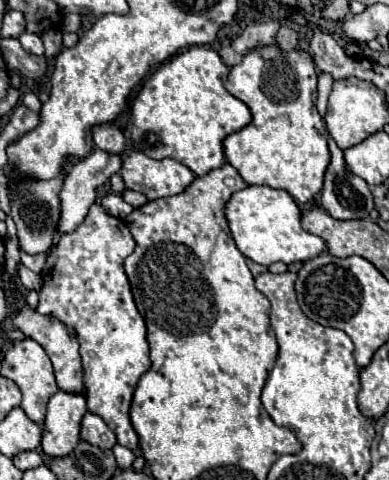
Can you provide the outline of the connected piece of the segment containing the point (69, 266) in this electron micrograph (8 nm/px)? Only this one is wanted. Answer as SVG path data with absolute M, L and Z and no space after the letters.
M93 204L87 218L67 234L59 236L57 248L47 256L41 272L43 286L37 310L53 314L77 332L83 358L83 382L87 410L101 416L117 436L117 442L135 450L137 434L129 420L131 398L139 378L151 368L147 328L137 312L133 294L123 270L123 258L135 248L127 224Z

